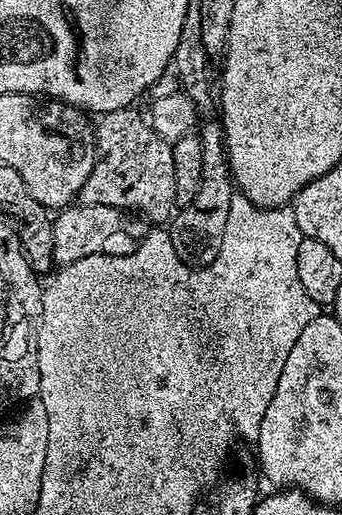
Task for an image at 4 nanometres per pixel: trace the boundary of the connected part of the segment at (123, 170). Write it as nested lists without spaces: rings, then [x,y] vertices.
[[[136,107],[121,108],[118,112],[111,112],[100,117],[96,121],[97,133],[97,165],[93,167],[91,178],[83,186],[79,193],[82,204],[102,204],[103,206],[115,206],[124,208],[130,214],[142,212],[154,220],[154,225],[161,226],[174,215],[178,207],[177,202],[177,161],[175,148],[168,140],[164,140],[155,132],[153,125],[144,115],[136,112]]]

